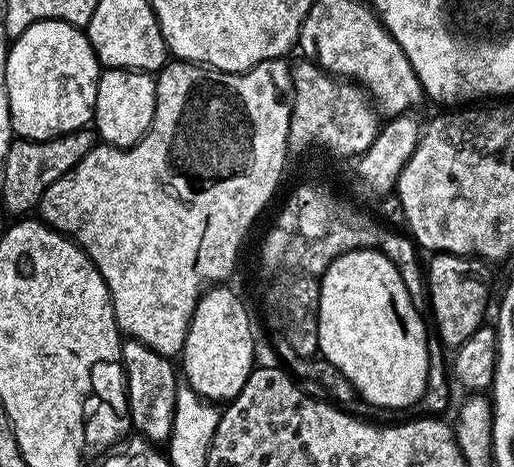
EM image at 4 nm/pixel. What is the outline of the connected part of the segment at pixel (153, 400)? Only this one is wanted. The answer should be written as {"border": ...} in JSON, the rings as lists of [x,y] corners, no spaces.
{"border":[[[131,339],[125,340],[120,346],[120,360],[124,362],[124,381],[128,384],[128,415],[132,418],[132,429],[135,430],[139,436],[143,437],[148,443],[164,443],[167,442],[168,437],[172,433],[174,427],[174,407],[176,406],[176,386],[178,384],[178,369],[172,366],[173,362],[169,358],[164,357],[158,351],[154,351],[150,347],[146,347],[140,341],[133,341]]]}

